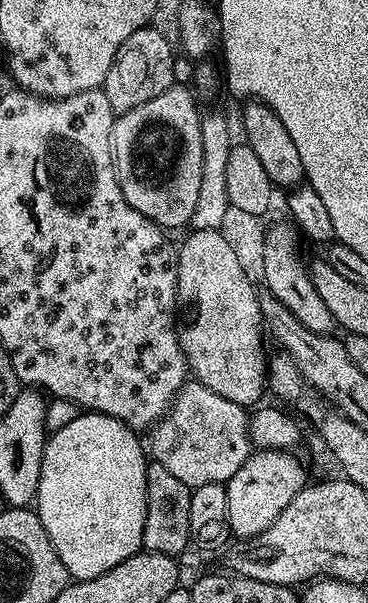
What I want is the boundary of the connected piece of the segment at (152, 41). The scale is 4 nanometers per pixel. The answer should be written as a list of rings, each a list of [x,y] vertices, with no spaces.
[[[147,24],[136,32],[132,32],[132,36],[128,36],[128,40],[124,40],[124,44],[120,44],[112,68],[108,68],[104,89],[108,96],[108,104],[112,104],[115,115],[128,112],[137,105],[160,96],[160,92],[175,85],[176,55],[174,55],[173,48],[170,47],[169,40],[152,27],[153,25]]]

